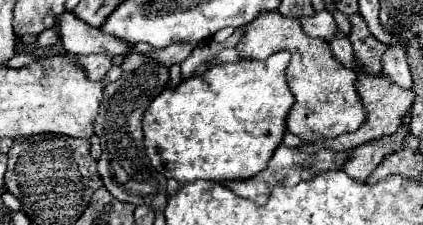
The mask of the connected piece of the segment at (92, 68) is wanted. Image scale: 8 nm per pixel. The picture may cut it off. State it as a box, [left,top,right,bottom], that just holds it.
[77,55,113,81]

